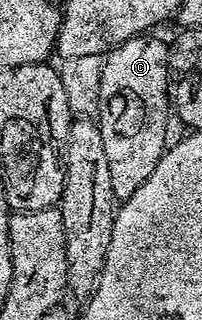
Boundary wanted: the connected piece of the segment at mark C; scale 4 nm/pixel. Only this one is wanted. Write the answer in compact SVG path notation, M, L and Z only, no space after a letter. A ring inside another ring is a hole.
M150 34L134 36L128 42L116 46L111 52L107 52L102 62L102 73L99 78L96 123L98 125L98 133L100 134L100 142L104 142L104 154L108 157L108 178L112 180L112 190L119 201L128 199L132 194L136 194L136 190L140 190L140 186L144 186L144 182L150 177L152 170L156 170L162 153L167 149L166 143L164 142L164 126L166 125L168 109L171 107L172 100L168 95L168 84L166 88L166 76L168 77L168 69L166 67L166 44L163 43L163 41L153 40L152 37L153 35Z

